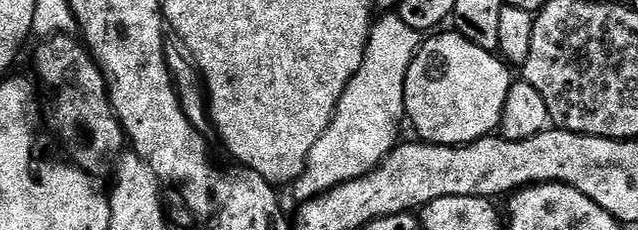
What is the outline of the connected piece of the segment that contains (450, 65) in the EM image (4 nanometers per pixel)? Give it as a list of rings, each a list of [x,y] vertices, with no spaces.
[[[454,29],[440,30],[420,42],[419,52],[409,65],[405,81],[406,118],[415,126],[419,134],[416,136],[425,143],[464,147],[466,143],[486,139],[501,121],[505,97],[513,82],[511,74],[512,68],[496,52],[481,49],[481,45],[473,45],[473,41],[461,37]]]

